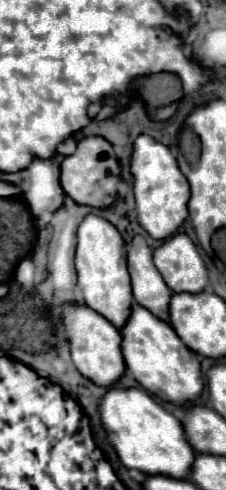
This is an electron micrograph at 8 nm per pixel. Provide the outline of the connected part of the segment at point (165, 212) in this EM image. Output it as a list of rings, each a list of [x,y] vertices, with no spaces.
[[[142,134],[134,142],[134,150],[130,156],[130,172],[134,176],[134,198],[140,226],[156,240],[172,236],[188,216],[186,202],[190,198],[188,180],[180,172],[176,158],[164,144],[156,142],[152,136]]]

